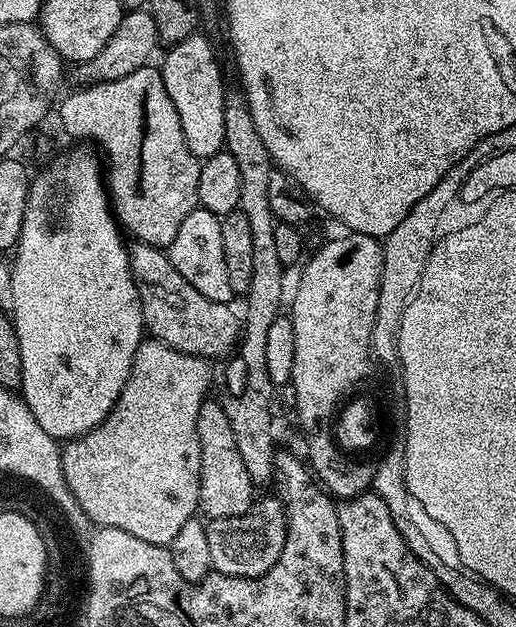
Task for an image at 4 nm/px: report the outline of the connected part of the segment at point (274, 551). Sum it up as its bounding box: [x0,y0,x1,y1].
[205,498,287,579]

